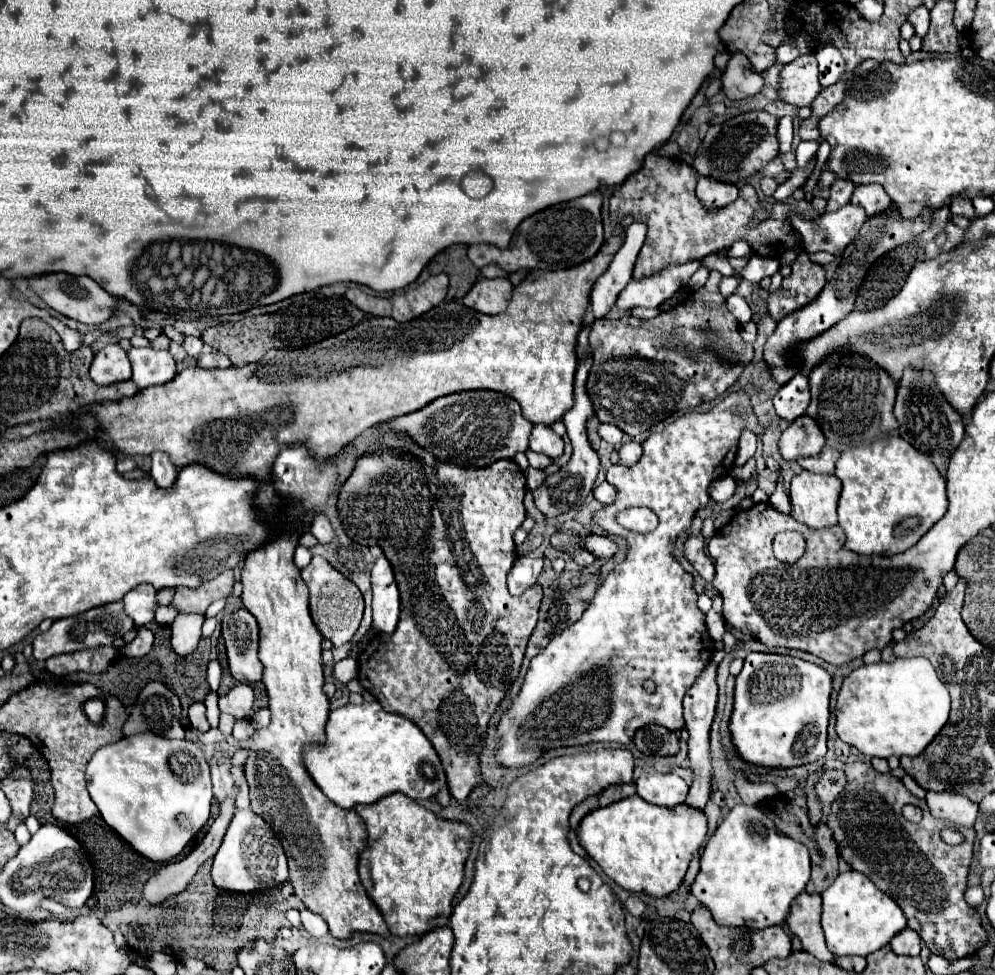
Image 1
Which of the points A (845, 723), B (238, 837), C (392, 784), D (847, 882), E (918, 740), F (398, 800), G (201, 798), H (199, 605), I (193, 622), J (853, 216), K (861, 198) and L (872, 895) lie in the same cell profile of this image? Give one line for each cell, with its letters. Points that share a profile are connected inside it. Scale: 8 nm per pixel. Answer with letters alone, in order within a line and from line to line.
A E
B
C
D L
F
G
H
I
J
K

